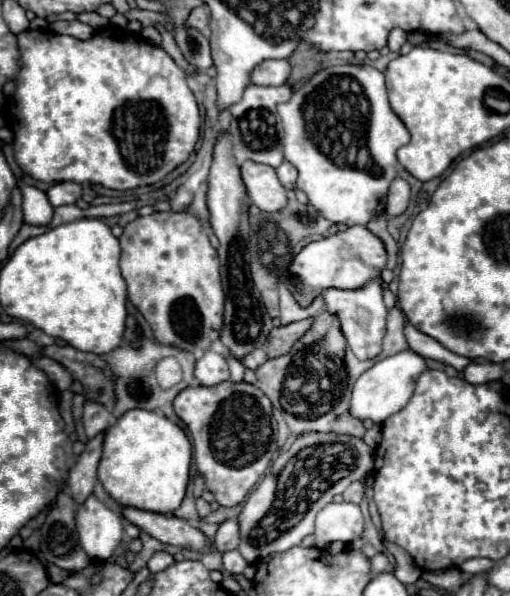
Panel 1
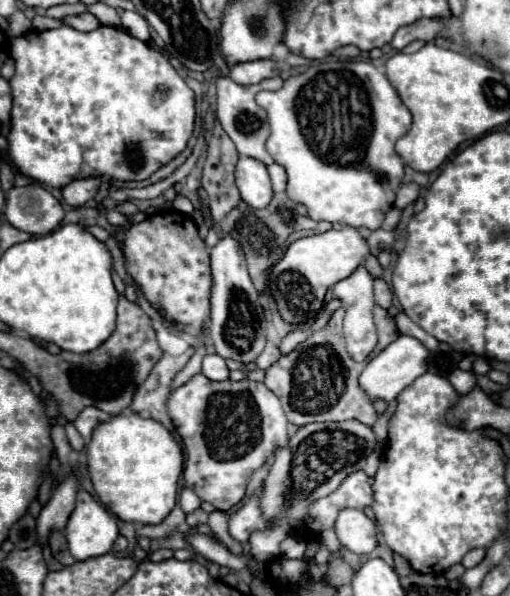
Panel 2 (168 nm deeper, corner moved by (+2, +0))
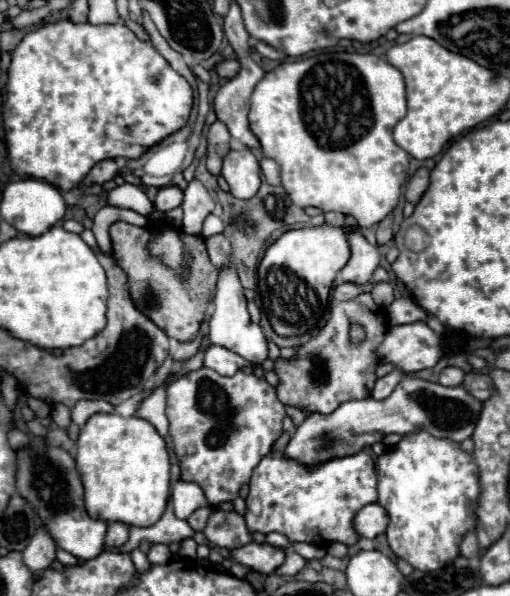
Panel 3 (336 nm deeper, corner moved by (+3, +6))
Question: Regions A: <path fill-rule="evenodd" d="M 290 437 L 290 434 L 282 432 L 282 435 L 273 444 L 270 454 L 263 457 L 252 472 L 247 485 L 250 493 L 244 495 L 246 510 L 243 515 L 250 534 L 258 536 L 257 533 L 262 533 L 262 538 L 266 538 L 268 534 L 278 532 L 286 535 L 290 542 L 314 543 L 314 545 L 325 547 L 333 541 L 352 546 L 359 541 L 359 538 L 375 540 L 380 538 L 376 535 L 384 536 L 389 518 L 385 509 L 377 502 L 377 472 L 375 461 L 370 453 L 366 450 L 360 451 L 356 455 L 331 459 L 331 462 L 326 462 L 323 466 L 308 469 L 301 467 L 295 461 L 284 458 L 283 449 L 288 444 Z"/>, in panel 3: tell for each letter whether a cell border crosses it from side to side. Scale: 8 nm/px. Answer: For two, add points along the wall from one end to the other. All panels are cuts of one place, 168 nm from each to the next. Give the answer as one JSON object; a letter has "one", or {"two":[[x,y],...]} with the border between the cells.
{"A":{"two":[[377,502],[370,502],[362,506],[352,516],[352,529],[359,537]]}}

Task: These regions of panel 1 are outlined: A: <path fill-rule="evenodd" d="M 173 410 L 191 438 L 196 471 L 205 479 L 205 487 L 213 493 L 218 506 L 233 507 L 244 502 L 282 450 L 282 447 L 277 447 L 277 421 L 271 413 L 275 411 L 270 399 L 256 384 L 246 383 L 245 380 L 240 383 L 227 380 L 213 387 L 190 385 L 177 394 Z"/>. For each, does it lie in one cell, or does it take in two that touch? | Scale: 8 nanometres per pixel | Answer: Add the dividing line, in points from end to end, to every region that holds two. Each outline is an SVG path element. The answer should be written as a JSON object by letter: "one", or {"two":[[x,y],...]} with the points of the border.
{"A":"one"}

